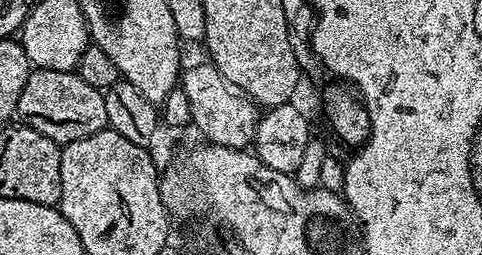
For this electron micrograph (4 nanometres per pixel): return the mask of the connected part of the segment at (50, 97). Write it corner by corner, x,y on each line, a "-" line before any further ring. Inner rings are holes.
45,68
29,71
26,86
22,86
22,98
18,98
16,116
38,130
38,134
46,134
46,138
61,146
78,142
78,138
86,138
90,134
98,134
108,127
103,91
90,86
90,82
82,82
75,71

